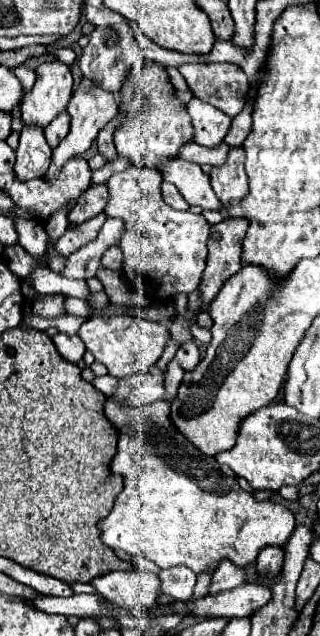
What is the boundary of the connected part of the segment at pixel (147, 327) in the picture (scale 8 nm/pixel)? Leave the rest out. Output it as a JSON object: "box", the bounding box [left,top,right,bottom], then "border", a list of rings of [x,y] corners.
{"box":[78,315,170,377],"border":[[[114,315],[114,317],[86,319],[78,331],[78,337],[84,341],[86,349],[94,353],[96,361],[106,365],[112,377],[128,377],[150,371],[150,367],[160,359],[170,339],[170,331],[164,323],[134,319],[130,315]]]}

